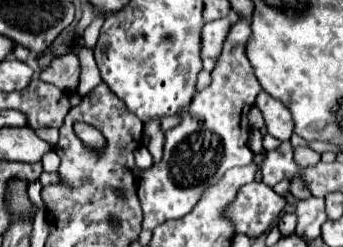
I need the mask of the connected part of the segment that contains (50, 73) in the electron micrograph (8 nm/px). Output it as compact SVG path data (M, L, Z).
M63 53L57 59L53 59L53 63L45 71L41 71L39 79L53 83L61 91L73 93L79 85L79 75L81 75L79 57L75 53Z

